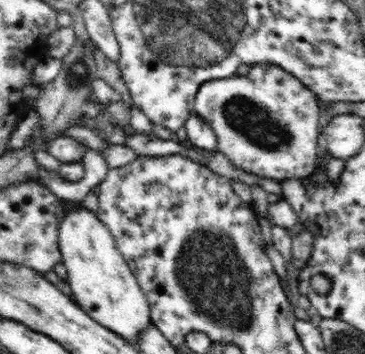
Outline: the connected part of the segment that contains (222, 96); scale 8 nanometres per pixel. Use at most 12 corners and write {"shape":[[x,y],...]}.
{"shape":[[274,64],[209,80],[195,113],[237,168],[311,175],[317,96]]}

